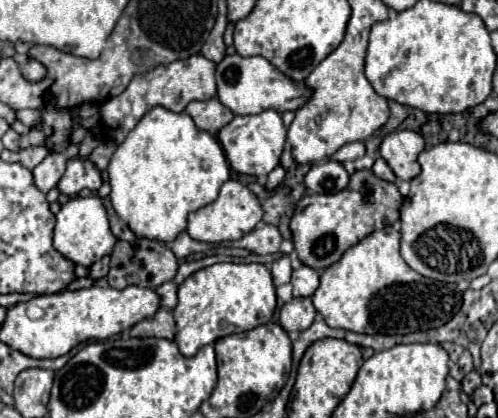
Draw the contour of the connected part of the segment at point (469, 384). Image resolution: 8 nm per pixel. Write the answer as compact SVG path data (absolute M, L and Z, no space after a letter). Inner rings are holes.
M472 371L472 373L468 373L464 379L462 379L462 391L464 393L472 393L474 389L478 389L482 385L482 381L480 381L480 375L476 373L476 371Z

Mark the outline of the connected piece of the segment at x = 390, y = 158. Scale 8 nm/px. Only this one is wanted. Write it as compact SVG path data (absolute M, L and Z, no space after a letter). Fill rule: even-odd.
M394 131L384 137L380 145L380 155L390 165L394 175L402 181L410 181L420 173L416 157L424 149L424 137L416 131Z

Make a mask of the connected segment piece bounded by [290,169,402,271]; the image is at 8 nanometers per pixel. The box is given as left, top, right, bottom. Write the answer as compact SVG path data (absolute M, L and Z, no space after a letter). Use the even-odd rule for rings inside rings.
M362 169L350 177L350 185L334 195L304 195L292 215L290 229L300 261L316 271L336 263L344 251L368 237L372 231L384 229L398 221L402 195L394 183L378 179L372 171Z

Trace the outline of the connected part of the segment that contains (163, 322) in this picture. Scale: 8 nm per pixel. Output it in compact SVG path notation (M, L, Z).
M158 309L154 317L136 323L130 329L130 335L132 337L164 337L164 339L174 339L176 323L174 323L174 317L166 309Z

